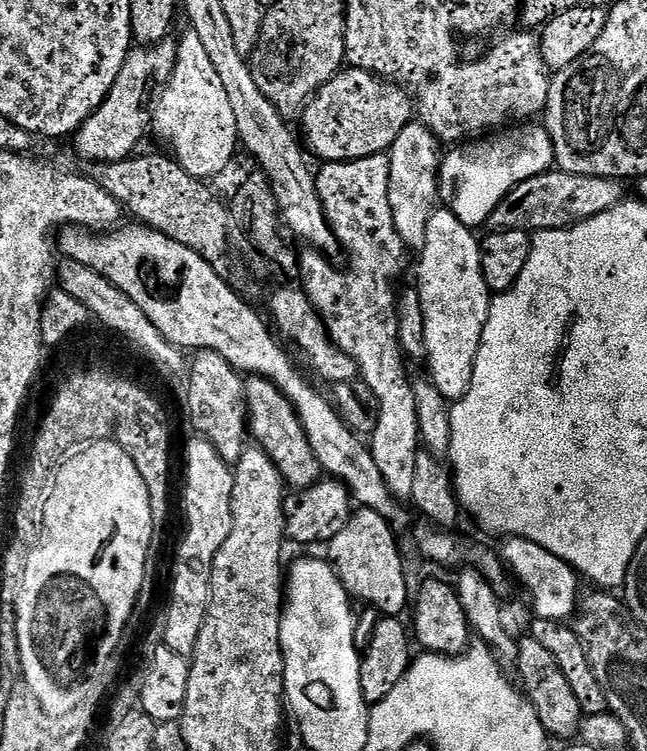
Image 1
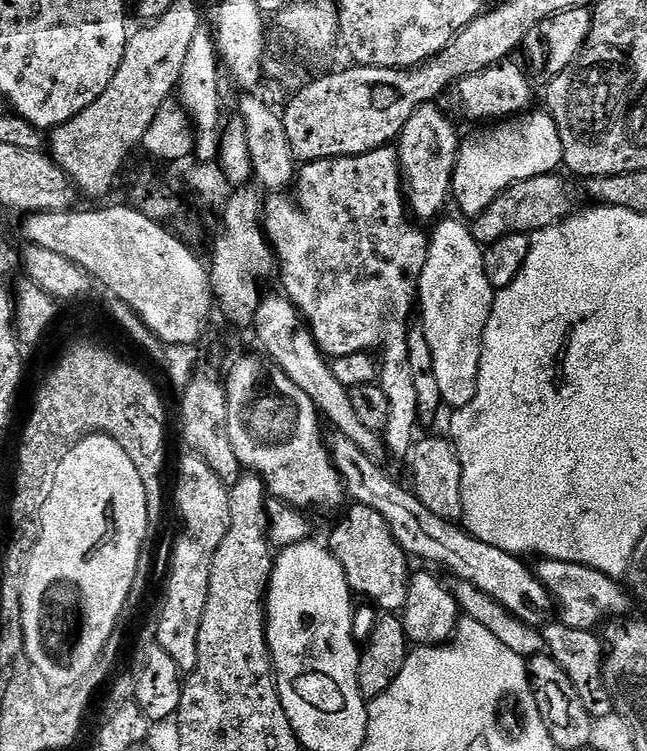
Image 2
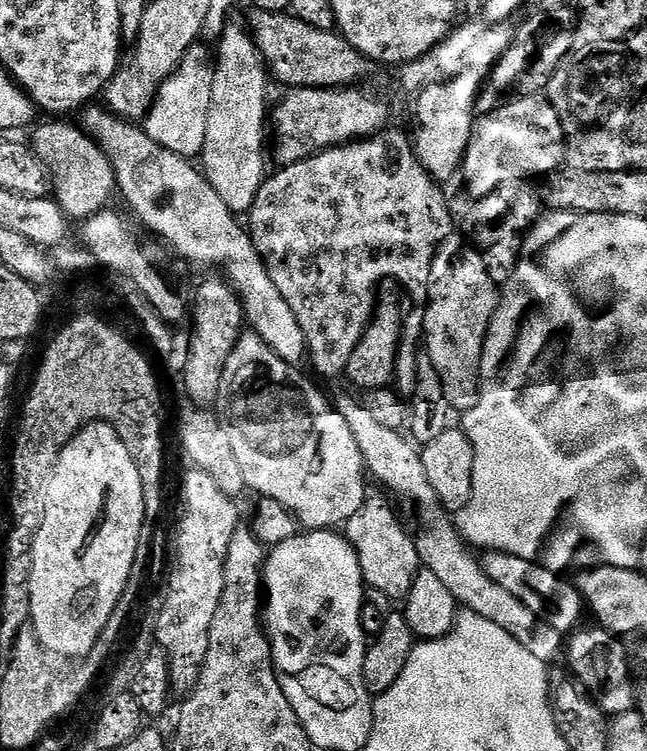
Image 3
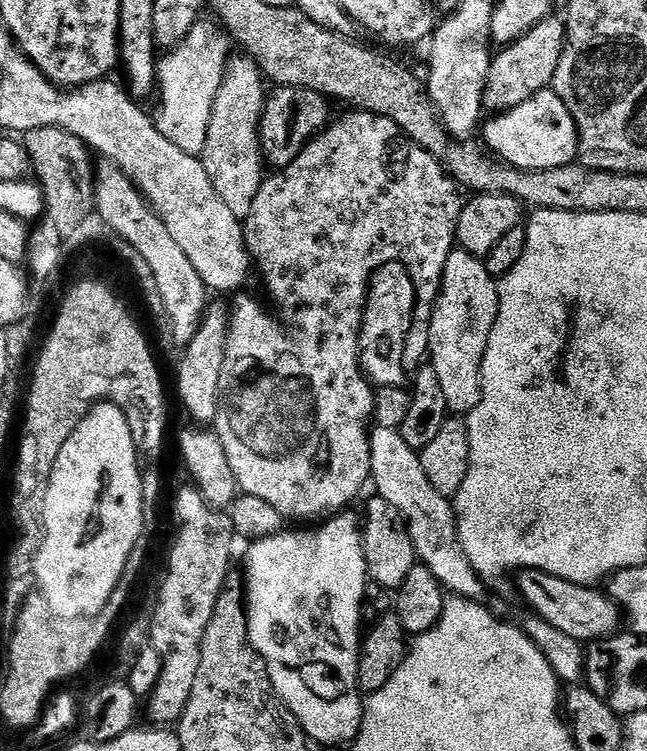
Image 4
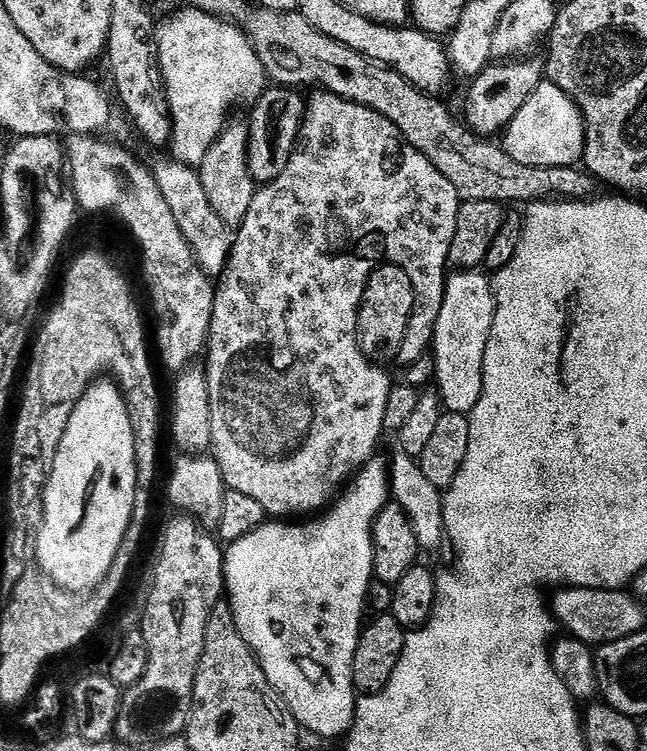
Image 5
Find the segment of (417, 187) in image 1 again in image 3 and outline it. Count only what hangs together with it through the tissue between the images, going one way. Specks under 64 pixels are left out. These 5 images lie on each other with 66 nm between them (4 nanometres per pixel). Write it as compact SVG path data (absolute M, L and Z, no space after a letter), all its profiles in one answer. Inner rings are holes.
M464 72L446 83L428 84L417 93L416 130L412 133L413 148L419 161L433 180L440 184L453 178L463 165L463 156L472 137L472 126L478 116L476 91L480 84L475 75Z

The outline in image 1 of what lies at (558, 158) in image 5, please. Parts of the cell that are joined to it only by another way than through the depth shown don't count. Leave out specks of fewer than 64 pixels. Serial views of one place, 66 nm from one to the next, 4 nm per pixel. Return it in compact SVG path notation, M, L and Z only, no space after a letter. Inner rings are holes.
M520 122L515 126L497 131L495 134L485 135L475 142L464 142L453 148L456 148L453 152L443 153L440 162L439 199L443 207L449 208L467 228L473 230L479 229L479 224L487 225L490 214L496 209L498 202L506 198L509 190L538 174L549 171L556 162L552 139L547 127L540 122Z

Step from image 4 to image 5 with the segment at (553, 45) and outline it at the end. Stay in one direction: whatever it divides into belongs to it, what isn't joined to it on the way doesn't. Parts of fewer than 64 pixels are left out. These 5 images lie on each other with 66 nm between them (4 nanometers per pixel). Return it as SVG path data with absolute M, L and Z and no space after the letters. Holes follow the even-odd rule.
M517 58L507 62L492 62L487 68L483 68L478 75L471 77L469 84L472 85L468 88L468 109L462 113L462 116L476 135L485 138L499 137L508 124L514 122L514 118L518 118L518 110L522 110L522 106L526 106L526 98L530 98L530 94L534 94L534 90L538 90L538 86L545 83L545 61L532 59L536 58Z

